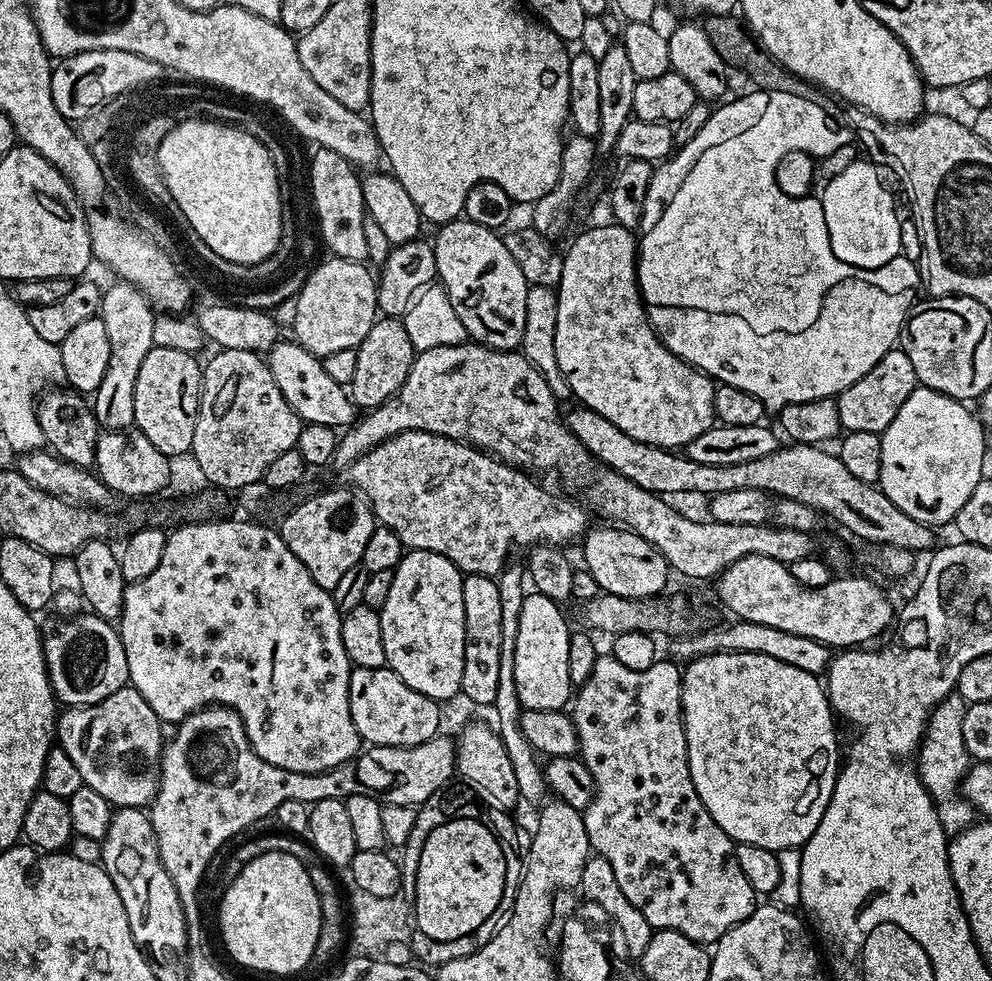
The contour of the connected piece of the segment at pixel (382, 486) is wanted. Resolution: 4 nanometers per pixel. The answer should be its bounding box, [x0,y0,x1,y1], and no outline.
[346,432,589,577]

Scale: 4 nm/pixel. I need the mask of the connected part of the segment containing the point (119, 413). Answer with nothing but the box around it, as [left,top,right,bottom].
[94,283,157,432]

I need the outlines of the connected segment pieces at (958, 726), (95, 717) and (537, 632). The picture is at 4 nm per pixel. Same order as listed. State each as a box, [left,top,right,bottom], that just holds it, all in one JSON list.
[[918,694,974,838],[55,686,166,808],[514,591,574,710]]

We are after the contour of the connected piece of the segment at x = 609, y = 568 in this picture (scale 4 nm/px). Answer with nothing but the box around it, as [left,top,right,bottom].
[583,526,670,600]

